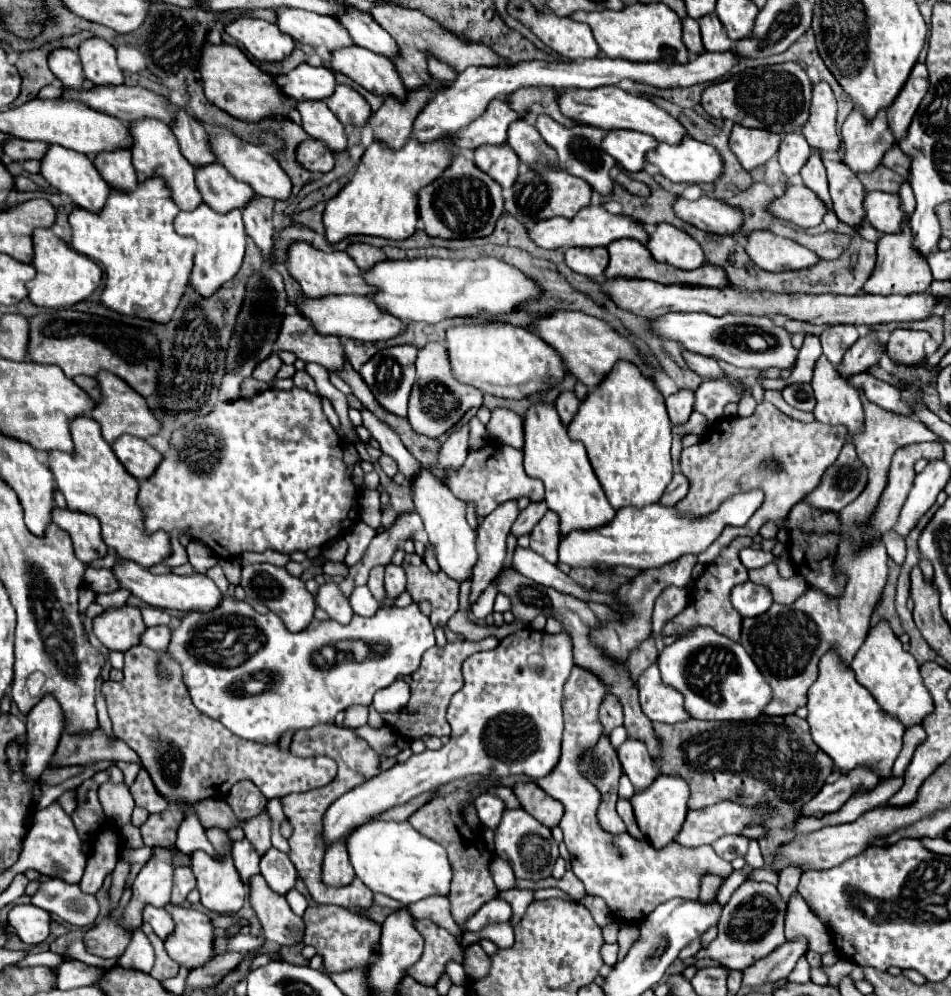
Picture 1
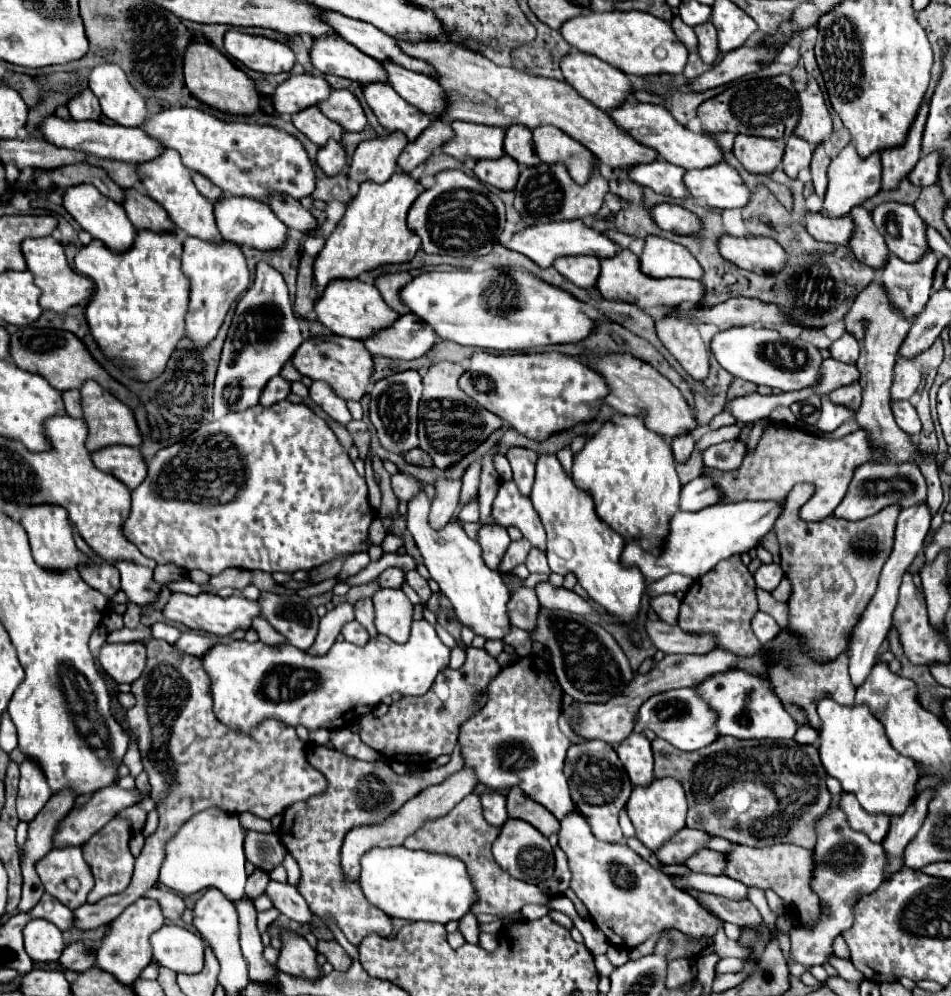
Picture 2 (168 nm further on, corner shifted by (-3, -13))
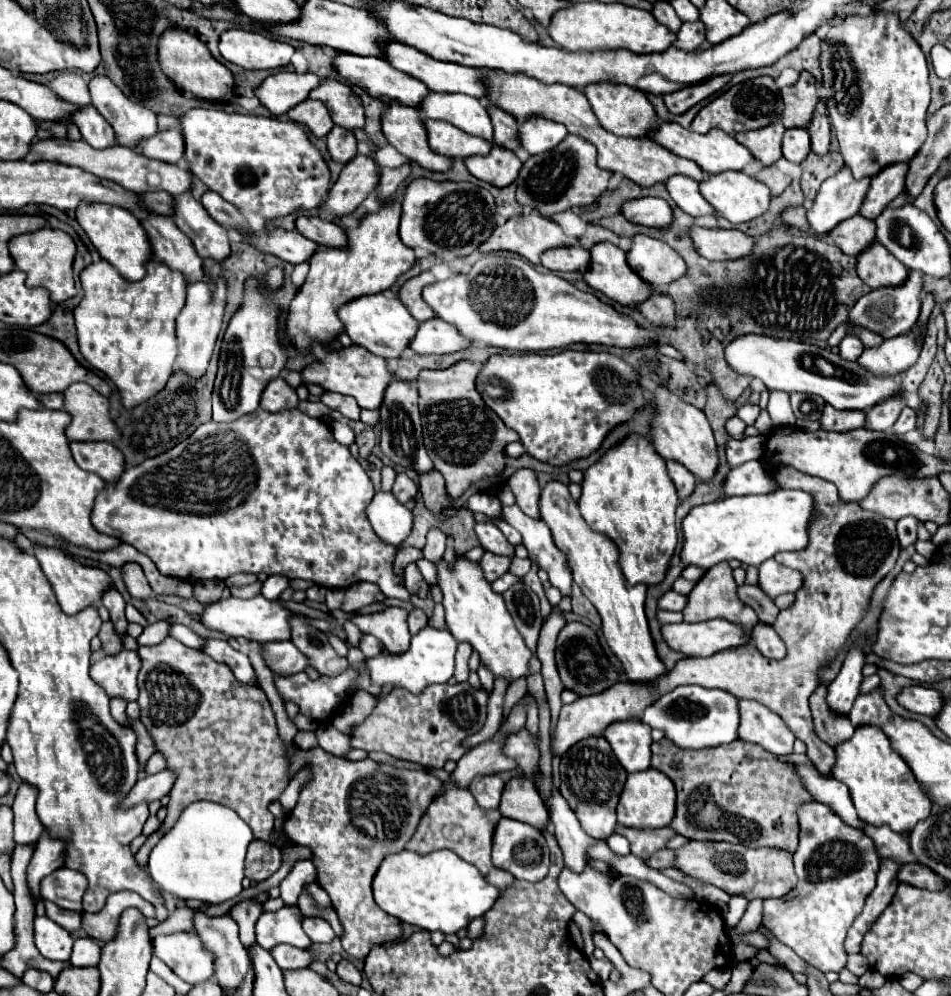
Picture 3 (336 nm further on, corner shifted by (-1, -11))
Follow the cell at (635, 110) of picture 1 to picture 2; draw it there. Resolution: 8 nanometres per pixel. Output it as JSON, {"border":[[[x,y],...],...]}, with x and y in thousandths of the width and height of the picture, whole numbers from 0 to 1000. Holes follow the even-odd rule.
{"border":[[[668,101],[668,103],[661,103],[661,107],[653,107],[653,111],[645,111],[642,119],[649,123],[649,128],[661,132],[672,144],[687,148],[699,162],[714,166],[718,170],[741,170],[760,162],[760,152],[752,136],[727,134],[695,105]]]}

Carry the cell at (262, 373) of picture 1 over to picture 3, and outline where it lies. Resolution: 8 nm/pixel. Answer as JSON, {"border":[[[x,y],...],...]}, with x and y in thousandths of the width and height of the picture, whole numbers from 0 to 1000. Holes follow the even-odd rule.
{"border":[[[298,379],[287,381],[274,397],[274,409],[285,415],[312,409],[312,405],[314,405],[314,399],[312,399],[310,391],[306,387],[302,387],[302,383]]]}

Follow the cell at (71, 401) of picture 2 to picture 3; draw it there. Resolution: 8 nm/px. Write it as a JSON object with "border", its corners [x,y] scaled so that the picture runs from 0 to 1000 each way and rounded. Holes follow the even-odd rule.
{"border":[[[54,395],[54,397],[43,397],[43,403],[52,411],[66,411],[66,395]]]}

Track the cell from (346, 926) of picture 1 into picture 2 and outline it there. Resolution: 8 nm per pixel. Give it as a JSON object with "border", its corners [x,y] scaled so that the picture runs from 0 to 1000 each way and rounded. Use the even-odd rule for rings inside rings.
{"border":[[[338,943],[333,947],[333,955],[340,957],[344,961],[344,965],[350,969],[350,973],[354,973],[354,975],[365,975],[369,971],[367,959],[361,955],[361,951],[356,947],[352,947],[352,943],[348,943],[348,945]]]}

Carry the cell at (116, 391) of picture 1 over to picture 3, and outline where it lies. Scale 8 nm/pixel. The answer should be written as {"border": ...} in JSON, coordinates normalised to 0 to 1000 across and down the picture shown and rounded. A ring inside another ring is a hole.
{"border":[[[73,387],[68,413],[77,419],[68,433],[73,443],[125,443],[125,429],[115,417],[115,401],[96,387]]]}

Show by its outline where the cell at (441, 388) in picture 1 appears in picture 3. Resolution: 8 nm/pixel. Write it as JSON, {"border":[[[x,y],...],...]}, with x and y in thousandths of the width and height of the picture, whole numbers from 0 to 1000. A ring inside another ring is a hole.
{"border":[[[481,362],[470,370],[445,370],[438,379],[447,451],[457,471],[466,475],[470,495],[474,499],[487,497],[493,485],[529,473],[531,447],[546,443],[546,437],[539,431],[533,431],[533,427],[529,427],[529,423],[516,411],[512,411],[502,395],[499,379],[504,370],[506,364]]]}

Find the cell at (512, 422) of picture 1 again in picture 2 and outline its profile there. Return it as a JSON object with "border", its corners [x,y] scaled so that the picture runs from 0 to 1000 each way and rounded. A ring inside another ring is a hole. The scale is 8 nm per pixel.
{"border":[[[539,449],[533,455],[533,461],[539,469],[539,483],[544,485],[548,497],[556,499],[558,497],[558,489],[563,483],[563,467],[565,467],[565,455],[556,453],[556,451],[546,451]]]}

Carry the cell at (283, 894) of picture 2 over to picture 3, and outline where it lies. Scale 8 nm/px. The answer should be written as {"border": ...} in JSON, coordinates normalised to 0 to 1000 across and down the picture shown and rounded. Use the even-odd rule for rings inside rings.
{"border":[[[319,921],[319,933],[331,947],[346,947],[352,941],[348,929],[335,921]]]}

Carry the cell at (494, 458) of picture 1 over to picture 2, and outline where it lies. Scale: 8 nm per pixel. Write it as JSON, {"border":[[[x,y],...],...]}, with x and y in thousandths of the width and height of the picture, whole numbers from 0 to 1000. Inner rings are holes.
{"border":[[[539,483],[527,485],[516,509],[516,517],[529,529],[544,529],[550,535],[550,539],[558,545],[558,549],[573,553],[571,525],[569,521],[565,521],[565,513],[560,513],[556,499],[550,499]]]}

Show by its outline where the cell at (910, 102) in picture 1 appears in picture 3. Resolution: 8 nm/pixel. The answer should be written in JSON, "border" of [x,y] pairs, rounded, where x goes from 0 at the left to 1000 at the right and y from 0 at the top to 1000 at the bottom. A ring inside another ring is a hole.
{"border":[[[945,164],[935,166],[933,170],[928,170],[928,174],[916,178],[916,190],[907,202],[905,216],[920,220],[933,208],[935,202],[939,202],[945,194],[952,192],[950,190],[952,176],[954,176],[954,164]]]}

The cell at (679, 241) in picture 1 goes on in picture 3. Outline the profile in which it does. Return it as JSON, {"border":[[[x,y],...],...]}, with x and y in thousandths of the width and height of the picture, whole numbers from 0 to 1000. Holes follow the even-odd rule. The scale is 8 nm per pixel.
{"border":[[[680,236],[666,238],[666,248],[659,254],[659,264],[672,278],[682,282],[687,288],[703,286],[710,280],[718,278],[718,274],[722,274],[722,264],[718,262],[718,258],[714,258],[714,254],[710,254],[701,244],[697,244],[693,240],[685,240]]]}

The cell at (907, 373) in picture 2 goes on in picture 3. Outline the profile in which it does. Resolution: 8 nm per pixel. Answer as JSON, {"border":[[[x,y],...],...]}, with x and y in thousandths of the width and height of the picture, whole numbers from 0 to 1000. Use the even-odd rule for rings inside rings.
{"border":[[[937,399],[937,403],[926,403],[920,411],[912,413],[910,429],[918,433],[933,433],[943,423],[947,411],[954,407],[952,399]]]}

